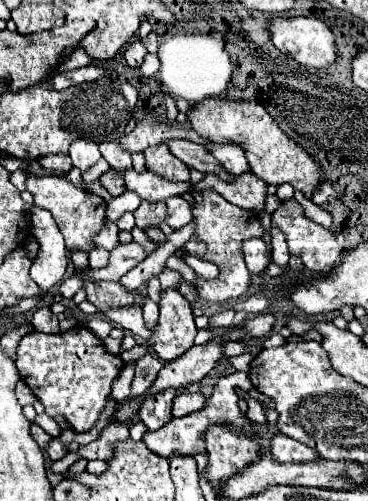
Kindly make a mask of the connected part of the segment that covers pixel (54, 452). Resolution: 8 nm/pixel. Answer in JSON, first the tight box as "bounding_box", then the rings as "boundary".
{"bounding_box":[45,438,67,462],"boundary":[[[53,438],[53,440],[47,444],[45,452],[49,454],[49,458],[51,458],[53,462],[57,462],[57,460],[63,460],[63,458],[65,458],[67,448],[61,444],[61,440],[59,440],[59,438]]]}

